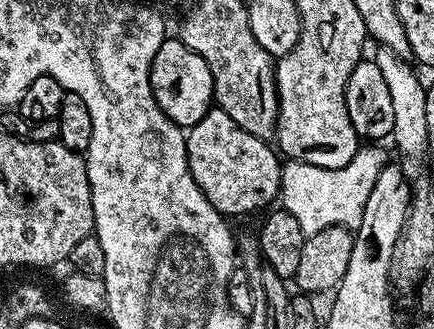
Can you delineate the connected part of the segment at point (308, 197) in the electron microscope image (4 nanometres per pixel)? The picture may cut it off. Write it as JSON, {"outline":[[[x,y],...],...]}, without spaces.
{"outline":[[[365,145],[358,148],[355,158],[346,167],[323,168],[302,161],[286,160],[281,170],[282,208],[299,222],[306,236],[317,234],[329,226],[343,226],[355,231],[362,221],[362,207],[382,166],[389,157],[381,145]]]}

